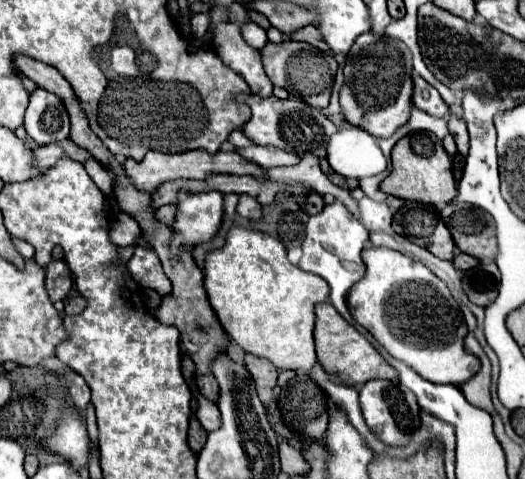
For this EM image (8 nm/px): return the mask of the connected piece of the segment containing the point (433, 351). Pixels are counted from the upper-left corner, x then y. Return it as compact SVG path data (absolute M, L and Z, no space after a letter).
M366 247L362 251L362 261L366 265L366 273L360 283L352 285L348 293L348 307L352 317L372 333L372 337L396 359L408 363L420 377L440 383L440 385L462 385L470 377L474 377L480 369L480 361L476 355L464 349L464 337L468 333L466 321L460 313L456 299L450 295L450 289L442 279L438 279L424 263L414 261L412 257L398 253L388 247Z

